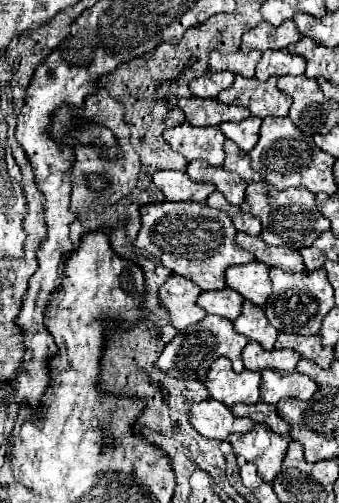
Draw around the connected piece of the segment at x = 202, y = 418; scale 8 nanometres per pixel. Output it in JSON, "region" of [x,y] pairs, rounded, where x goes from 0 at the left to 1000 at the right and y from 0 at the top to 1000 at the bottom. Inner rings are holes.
{"region":[[[602,793],[566,805],[560,837],[590,865],[643,877],[673,873],[684,861],[732,861],[749,849],[737,833],[690,829],[678,809],[643,801],[637,793]]]}

